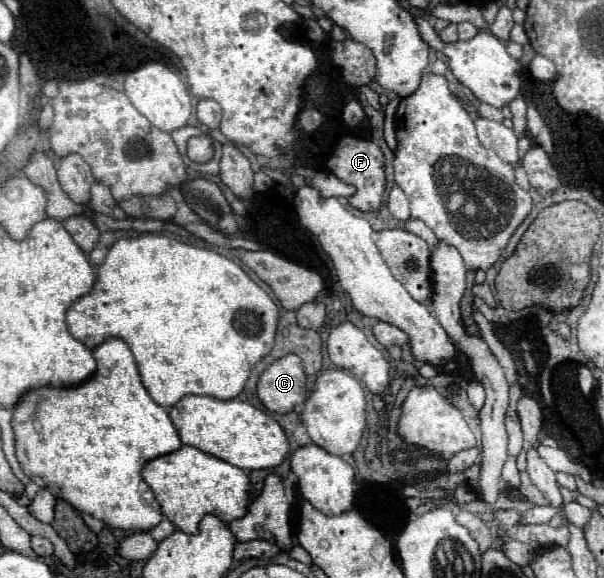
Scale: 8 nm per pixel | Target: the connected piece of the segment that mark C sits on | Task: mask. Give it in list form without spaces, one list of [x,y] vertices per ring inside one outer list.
[[[298,355],[274,361],[258,381],[258,399],[274,413],[288,413],[306,399],[306,373]]]

